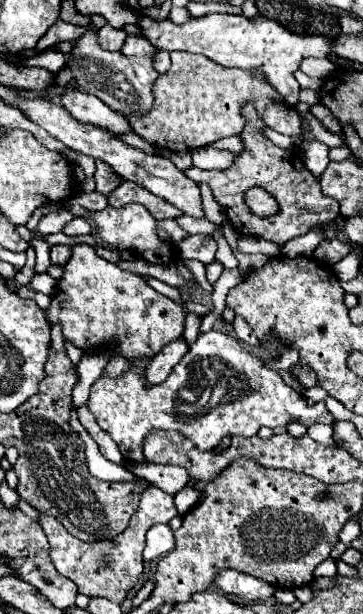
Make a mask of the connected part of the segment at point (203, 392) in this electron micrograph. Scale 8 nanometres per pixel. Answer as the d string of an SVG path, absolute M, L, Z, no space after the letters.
M218 330L200 334L184 358L172 368L170 376L158 386L144 380L142 364L148 364L148 356L132 358L124 376L102 376L92 386L88 400L100 428L110 434L128 462L144 462L140 444L142 436L152 428L180 430L196 448L212 450L226 434L252 436L260 426L286 426L288 420L300 420L304 426L314 422L332 426L336 422L324 402L308 406L304 396L286 386L274 370L264 368L258 356L252 356L236 338Z

